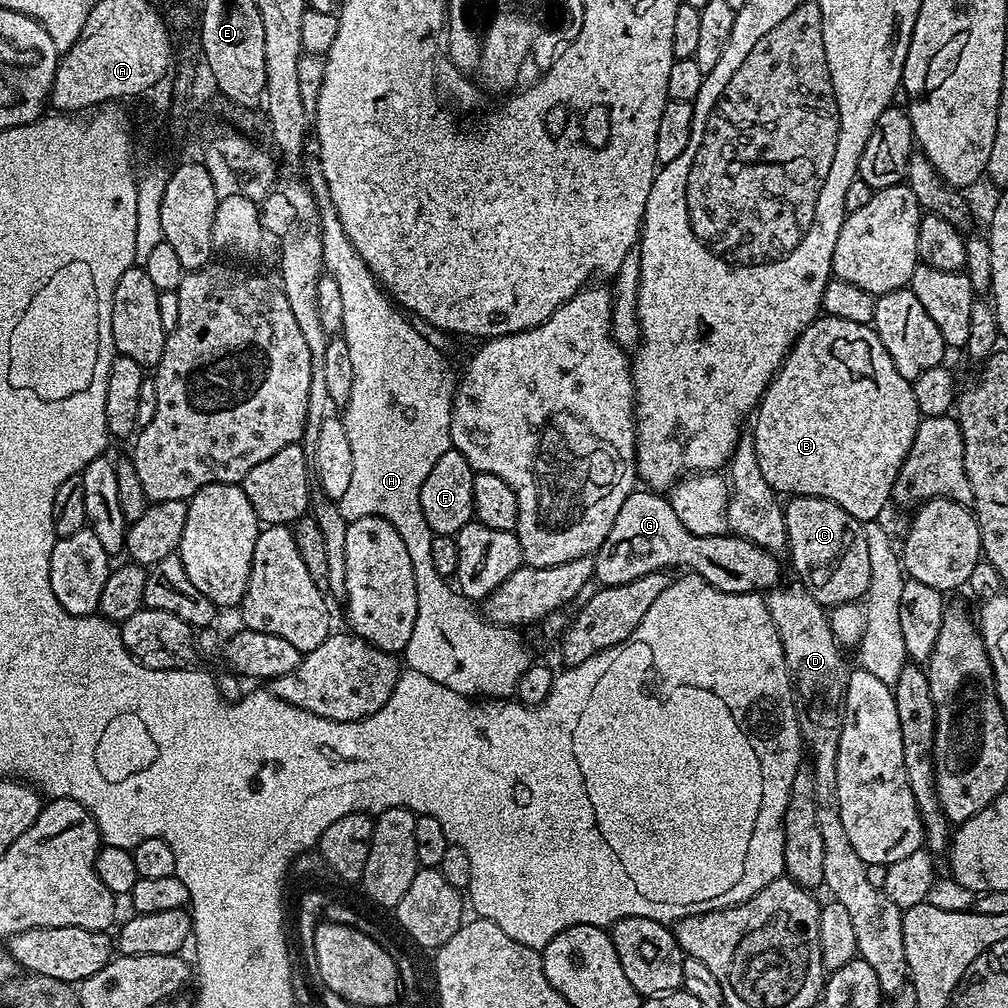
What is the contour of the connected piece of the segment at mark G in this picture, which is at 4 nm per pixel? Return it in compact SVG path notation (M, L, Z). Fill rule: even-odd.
M633 490L622 502L622 510L618 510L618 518L614 518L614 526L610 526L610 534L594 559L595 579L604 586L634 582L646 574L668 572L672 568L687 570L730 594L764 594L781 583L780 564L776 561L779 559L773 553L741 536L699 536L686 530L678 514L674 514L671 499L651 490Z

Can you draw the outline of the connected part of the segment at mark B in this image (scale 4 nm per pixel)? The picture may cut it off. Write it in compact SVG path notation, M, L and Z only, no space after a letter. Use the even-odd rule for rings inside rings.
M821 315L796 339L796 345L790 349L784 364L776 371L776 377L768 383L764 397L761 398L755 409L756 426L750 435L758 454L758 470L762 470L762 478L766 478L766 482L770 482L774 491L778 494L788 492L789 497L826 498L830 502L842 506L842 510L846 510L846 514L850 514L858 521L865 522L880 520L883 517L884 507L889 507L892 487L898 478L898 470L902 466L902 462L906 462L906 454L910 454L910 446L914 446L914 434L918 430L921 419L918 402L914 402L912 381L902 378L902 374L898 374L898 366L894 366L890 354L886 354L886 346L882 346L875 327L858 322L846 322L846 318Z

